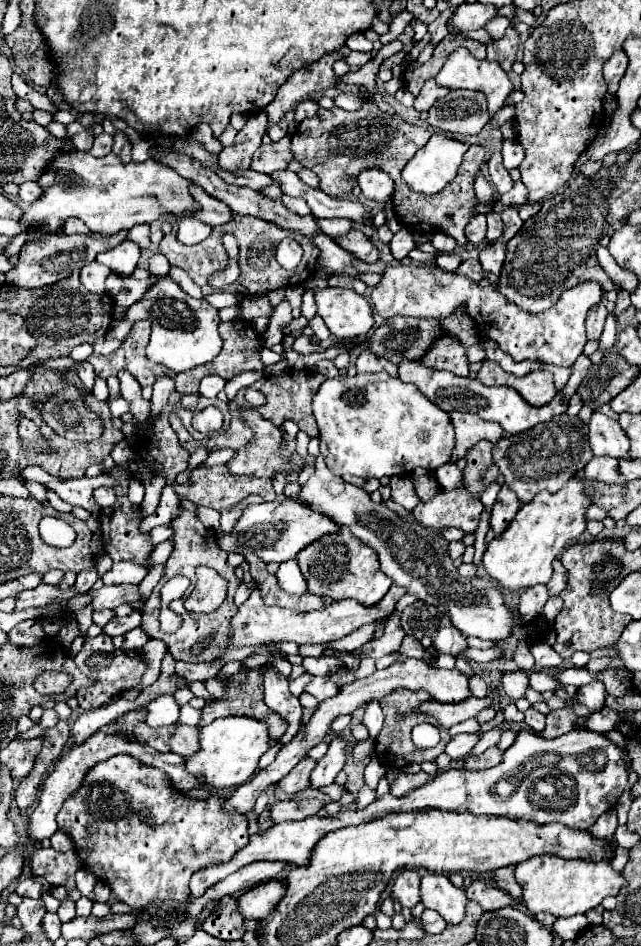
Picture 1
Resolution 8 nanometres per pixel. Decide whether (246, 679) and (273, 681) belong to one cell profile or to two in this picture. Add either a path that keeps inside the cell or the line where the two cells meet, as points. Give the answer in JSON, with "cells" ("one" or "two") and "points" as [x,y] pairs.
{"cells":"two","points":[[265,670],[263,673],[264,702],[272,712],[279,714],[279,717],[282,717],[283,721],[287,722],[286,733],[279,739],[278,743]]}

